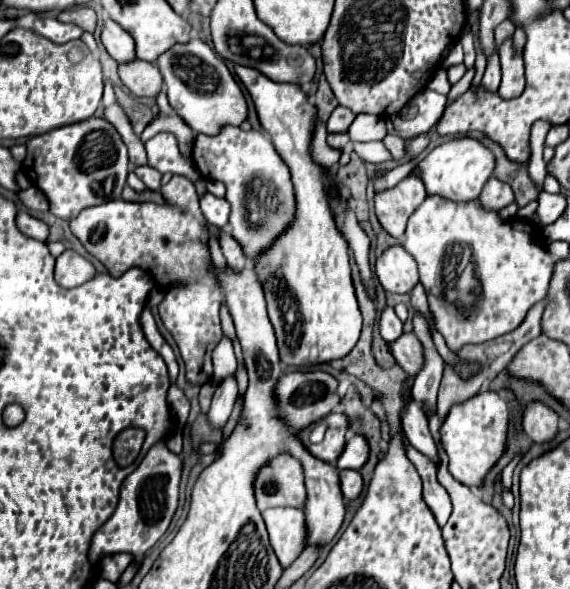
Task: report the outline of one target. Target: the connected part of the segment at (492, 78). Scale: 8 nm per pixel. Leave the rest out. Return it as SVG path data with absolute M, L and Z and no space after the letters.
M490 56L488 60L488 66L486 66L486 72L482 76L482 88L486 92L498 92L498 86L500 86L500 62L498 62L498 56Z

